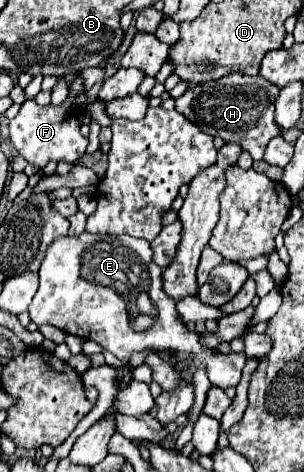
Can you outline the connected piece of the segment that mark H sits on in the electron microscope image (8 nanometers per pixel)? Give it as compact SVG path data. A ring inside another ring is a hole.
M226 74L222 80L210 80L186 90L184 96L176 98L176 110L200 126L202 132L220 136L224 142L236 142L248 150L254 160L260 160L270 138L282 134L282 128L274 120L274 104L278 94L280 88L266 82L262 76Z

